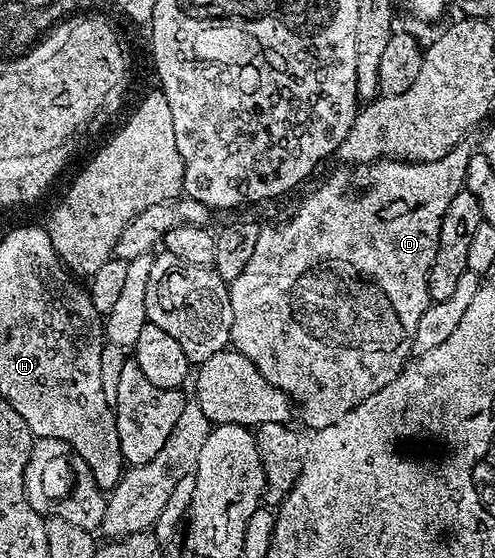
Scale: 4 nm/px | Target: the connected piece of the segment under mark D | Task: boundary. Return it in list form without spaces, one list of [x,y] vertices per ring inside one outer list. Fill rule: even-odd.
[[[463,143],[457,145],[452,151],[448,151],[448,155],[444,155],[435,161],[395,161],[393,159],[383,159],[380,161],[369,161],[366,165],[350,165],[349,167],[338,167],[335,173],[330,173],[298,206],[294,209],[294,214],[287,221],[282,221],[279,225],[262,225],[260,231],[260,239],[256,239],[256,248],[252,251],[252,259],[248,259],[248,267],[244,267],[244,271],[240,271],[240,275],[236,275],[234,281],[229,282],[230,298],[232,299],[232,331],[230,339],[233,348],[249,358],[251,362],[266,379],[278,389],[285,390],[289,393],[295,402],[302,404],[302,409],[306,412],[306,421],[311,425],[311,430],[317,431],[328,427],[332,423],[336,423],[336,419],[340,419],[344,415],[348,415],[348,411],[352,411],[363,401],[368,399],[368,395],[372,395],[376,391],[380,391],[380,387],[388,387],[388,383],[392,383],[392,379],[396,379],[396,375],[402,373],[402,368],[406,366],[407,361],[411,360],[414,353],[414,336],[416,335],[416,327],[420,324],[420,315],[424,315],[424,311],[432,302],[430,300],[430,268],[436,259],[436,251],[440,243],[440,223],[444,219],[444,211],[448,211],[448,203],[452,203],[453,197],[464,188],[466,184],[466,168],[468,167],[468,159],[472,152],[471,146]]]

